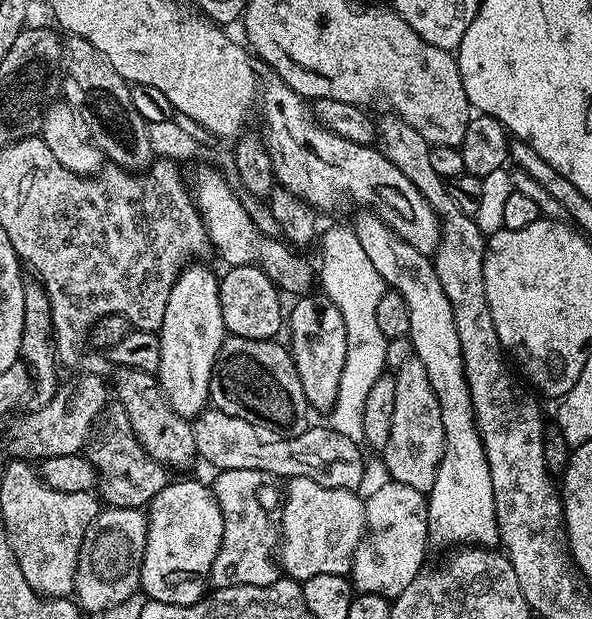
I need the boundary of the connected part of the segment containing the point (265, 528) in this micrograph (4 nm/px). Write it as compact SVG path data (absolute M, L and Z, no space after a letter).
M221 469L215 476L216 482L211 482L210 488L222 511L224 530L222 531L222 543L218 547L218 555L214 555L211 584L215 588L221 589L222 587L238 587L239 585L266 587L270 583L274 583L282 576L282 570L278 564L278 546L282 534L274 517L271 517L260 506L260 497L256 492L260 489L262 475L258 471L250 471L249 469Z

